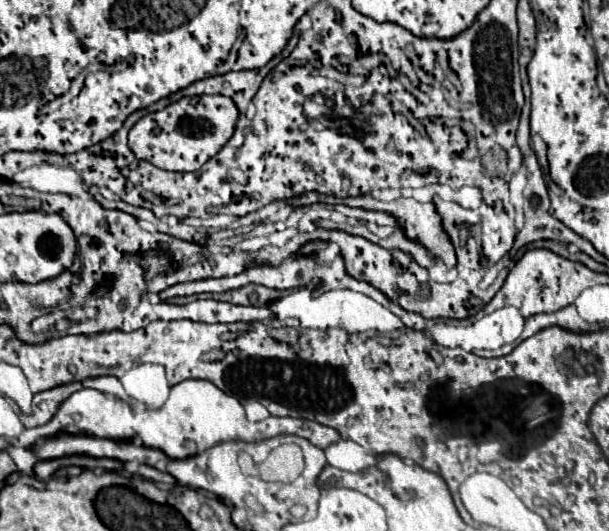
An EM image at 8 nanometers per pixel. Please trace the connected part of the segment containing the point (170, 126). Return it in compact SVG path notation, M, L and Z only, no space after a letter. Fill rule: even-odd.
M226 95L182 97L158 113L142 117L128 133L130 149L138 159L144 159L166 171L198 171L212 159L234 135L240 113L236 103Z

